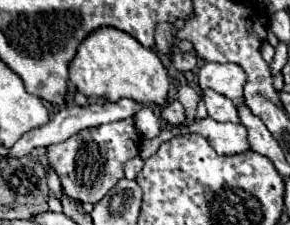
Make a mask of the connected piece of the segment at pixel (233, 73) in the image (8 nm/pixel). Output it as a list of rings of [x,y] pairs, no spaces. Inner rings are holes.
[[[204,63],[198,73],[198,83],[202,89],[210,87],[220,95],[238,101],[242,99],[246,71],[236,63]]]

